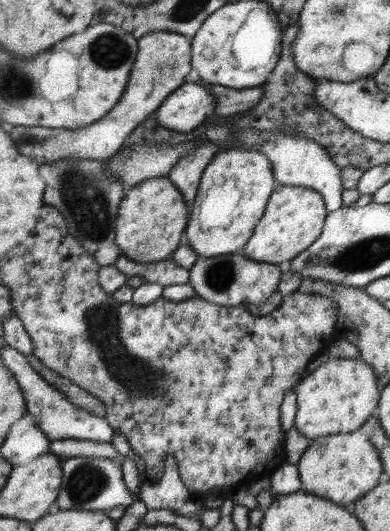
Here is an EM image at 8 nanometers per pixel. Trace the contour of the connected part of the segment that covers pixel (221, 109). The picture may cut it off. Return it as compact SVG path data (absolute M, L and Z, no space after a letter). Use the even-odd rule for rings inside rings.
M192 74L188 80L193 81L193 82L197 82L197 84L203 84L203 86L205 86L205 88L207 88L207 90L209 90L209 92L211 92L211 94L213 94L213 98L215 98L215 109L213 109L213 114L217 114L218 116L232 116L235 113L239 113L240 111L245 111L248 109L251 109L253 107L255 107L255 103L257 103L257 101L259 101L259 99L261 99L261 95L262 95L262 86L255 86L252 88L241 88L241 89L235 89L235 88L228 88L225 86L221 86L221 85L217 85L217 84L204 84L203 82L201 82L200 80L197 79L197 77Z

